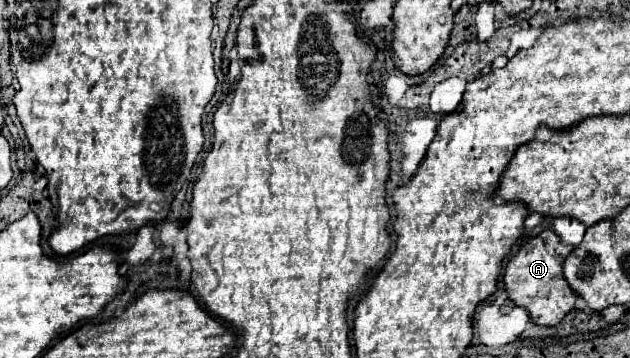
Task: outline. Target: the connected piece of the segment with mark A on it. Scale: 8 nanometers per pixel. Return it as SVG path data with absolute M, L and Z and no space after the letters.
M552 229L542 231L536 237L530 237L520 251L508 259L506 271L504 271L504 287L510 299L524 307L530 313L530 319L538 325L558 325L564 315L574 309L576 293L568 287L564 275L562 275L562 263L566 255L570 255L572 247L560 243L558 235Z

